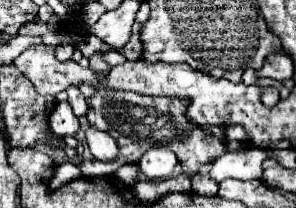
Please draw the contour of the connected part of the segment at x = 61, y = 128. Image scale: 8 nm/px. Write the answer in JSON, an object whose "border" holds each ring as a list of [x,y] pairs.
{"border":[[[67,101],[55,103],[53,115],[49,117],[49,129],[53,135],[75,135],[79,131],[79,119],[73,115]]]}

